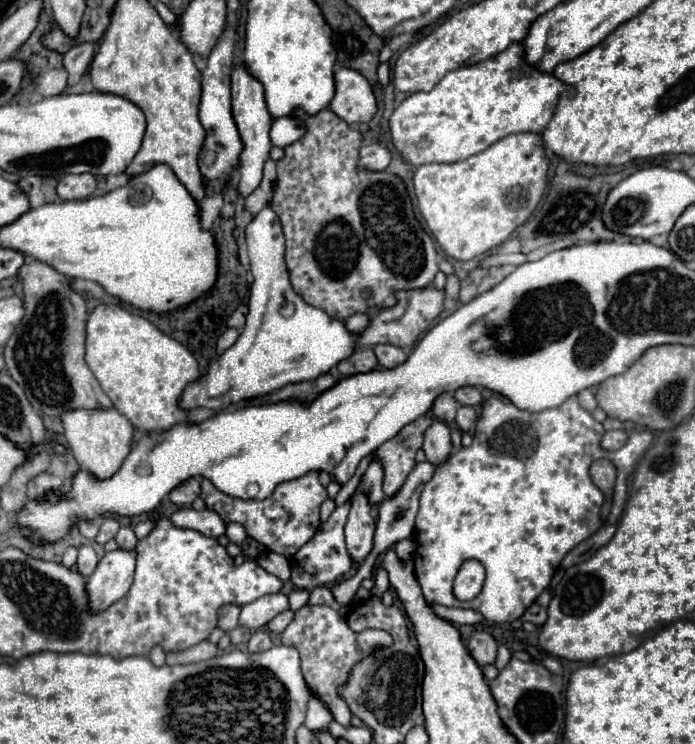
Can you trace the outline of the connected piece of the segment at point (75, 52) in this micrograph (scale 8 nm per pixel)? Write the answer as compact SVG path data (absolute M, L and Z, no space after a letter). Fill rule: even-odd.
M82 42L72 46L66 54L64 54L64 66L68 70L68 86L78 84L78 80L82 78L82 74L86 72L86 68L90 66L92 58L96 52L96 42Z

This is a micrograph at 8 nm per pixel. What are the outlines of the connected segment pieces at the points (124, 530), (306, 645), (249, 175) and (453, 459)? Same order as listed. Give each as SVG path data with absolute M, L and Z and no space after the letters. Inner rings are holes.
M122 526L118 530L118 534L116 534L116 542L118 542L120 550L134 550L138 538L136 538L136 534L134 534L134 530L130 526Z
M302 606L296 612L294 620L282 632L282 644L294 646L300 652L302 672L304 672L304 678L306 678L312 694L328 704L336 722L340 722L342 726L348 728L352 714L350 714L346 702L338 696L338 686L346 682L348 672L352 670L352 666L356 662L360 662L364 656L368 656L376 646L390 646L392 638L384 630L352 632L348 628L346 620L330 606Z
M236 66L232 72L232 116L234 122L238 126L240 138L242 138L242 152L238 156L238 174L240 174L240 182L238 182L238 194L242 198L250 196L262 182L262 168L266 164L266 160L270 158L270 126L272 126L272 116L266 108L264 102L264 88L262 84L250 76L250 72L244 66Z
M490 396L482 406L482 416L478 418L474 440L468 448L452 452L440 466L432 480L424 486L420 496L420 510L414 526L416 550L412 554L416 580L428 604L472 608L484 614L488 622L514 622L526 608L548 588L562 558L578 546L582 540L592 536L608 518L602 518L602 506L606 502L604 494L590 480L590 464L600 458L612 460L618 468L618 482L614 484L614 498L610 508L610 524L616 524L622 516L626 496L628 496L628 476L634 472L638 458L646 452L652 442L650 430L638 430L630 434L630 440L620 450L602 450L602 424L592 418L588 410L578 404L578 398L568 398L562 406L526 412L516 408L510 400ZM466 560L478 560L486 568L486 582L482 592L470 600L460 602L452 594L452 582L460 566Z

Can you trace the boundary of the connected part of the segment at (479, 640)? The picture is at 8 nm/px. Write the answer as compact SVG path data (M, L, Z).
M480 630L480 632L474 632L468 642L466 642L468 650L470 650L470 656L478 662L478 666L486 666L486 664L494 664L496 660L496 640L492 638L492 634Z

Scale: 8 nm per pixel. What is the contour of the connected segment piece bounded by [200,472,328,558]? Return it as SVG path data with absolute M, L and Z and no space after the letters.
M308 472L300 478L278 484L276 490L264 500L232 498L220 492L210 480L204 478L200 498L206 502L206 508L220 514L220 518L226 524L230 522L242 524L248 536L262 542L270 552L292 558L292 554L296 554L296 550L304 546L316 534L316 528L320 522L320 504L328 498L328 494L326 494L326 488L318 480L318 472Z

